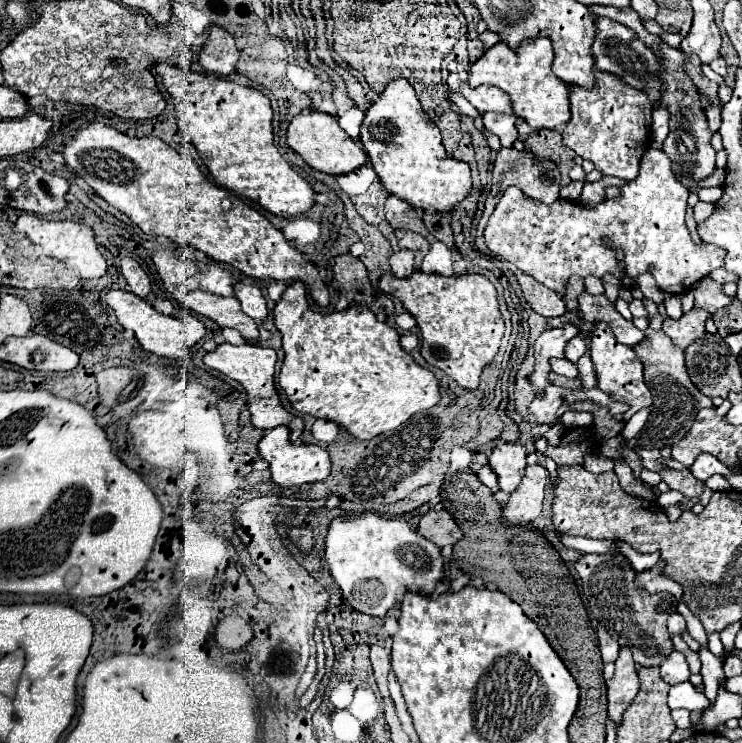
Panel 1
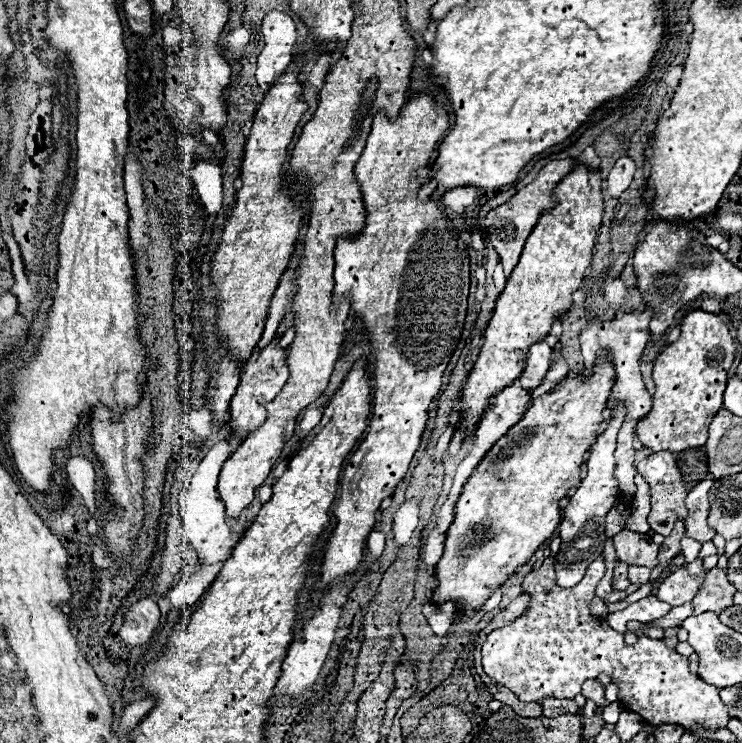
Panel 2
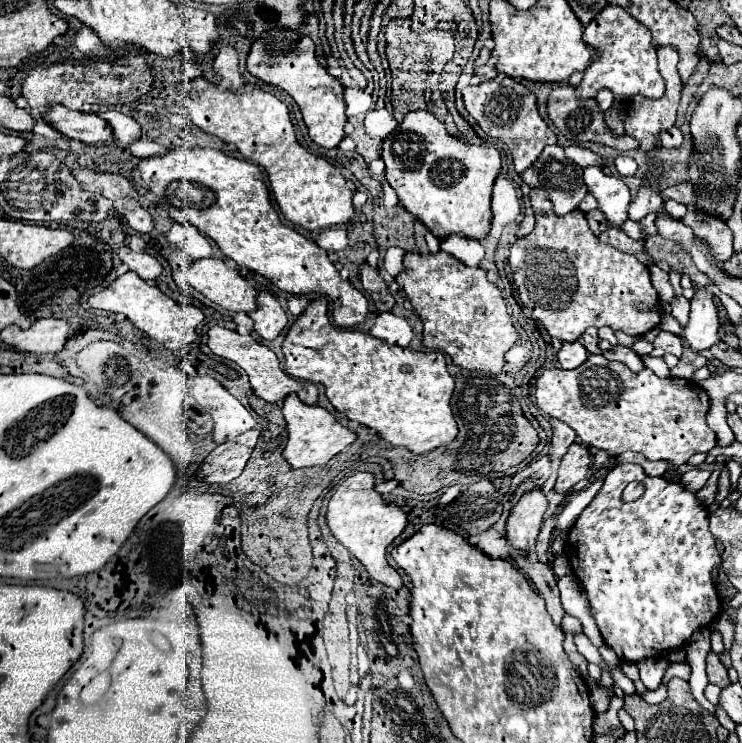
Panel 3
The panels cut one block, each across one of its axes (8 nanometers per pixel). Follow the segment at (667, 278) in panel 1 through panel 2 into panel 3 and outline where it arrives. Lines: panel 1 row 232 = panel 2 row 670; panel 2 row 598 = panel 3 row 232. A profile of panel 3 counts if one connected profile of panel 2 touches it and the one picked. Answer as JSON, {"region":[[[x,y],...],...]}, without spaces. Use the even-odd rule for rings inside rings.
{"region":[[[532,188],[530,200],[536,226],[528,236],[514,242],[508,266],[522,304],[532,312],[532,318],[544,324],[550,336],[576,342],[590,326],[610,326],[612,330],[642,336],[660,324],[656,310],[638,312],[634,308],[638,302],[658,304],[658,292],[642,262],[600,242],[588,228],[584,212],[574,210],[562,218],[556,216],[544,188]]]}

